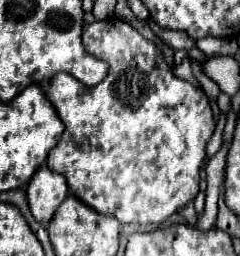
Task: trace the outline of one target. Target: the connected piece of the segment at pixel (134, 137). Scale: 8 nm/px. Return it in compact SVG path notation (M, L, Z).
M119 18L85 26L83 46L91 56L109 62L109 74L93 88L81 84L65 72L53 76L47 98L53 102L59 118L63 120L65 132L59 144L49 152L47 166L53 172L63 174L71 194L81 198L93 210L103 210L121 224L161 224L179 206L195 200L199 192L201 164L207 156L205 146L215 130L209 98L201 88L177 78L163 62L161 52L133 26Z

